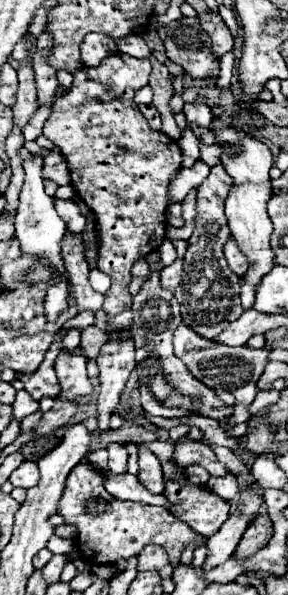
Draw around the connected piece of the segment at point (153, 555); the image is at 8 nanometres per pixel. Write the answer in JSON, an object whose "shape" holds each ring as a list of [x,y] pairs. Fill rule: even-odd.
{"shape":[[[150,544],[138,554],[138,570],[156,570],[162,578],[172,578],[172,566],[162,546]]]}

